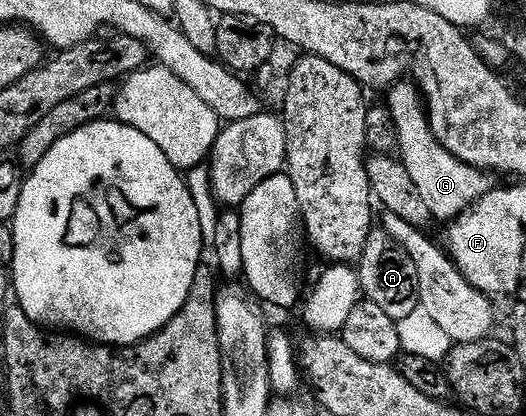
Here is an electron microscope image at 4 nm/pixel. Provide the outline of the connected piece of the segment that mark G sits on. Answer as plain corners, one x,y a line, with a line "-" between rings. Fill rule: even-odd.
398,83
387,93
387,104
399,135
399,160
411,177
411,183
415,183
419,195
423,195
423,203
427,203
430,218
437,220
438,217
444,223
452,223
458,215
466,213
481,196
489,192
490,174
463,163
437,142
418,86
405,84

